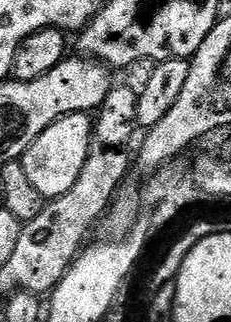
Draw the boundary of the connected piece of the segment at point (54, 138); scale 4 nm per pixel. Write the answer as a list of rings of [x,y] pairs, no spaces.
[[[73,113],[64,115],[52,127],[48,127],[28,147],[28,151],[20,159],[28,180],[36,186],[36,191],[47,199],[64,195],[64,191],[72,191],[72,183],[84,171],[84,163],[88,159],[90,139],[92,136],[92,117],[90,113]]]

